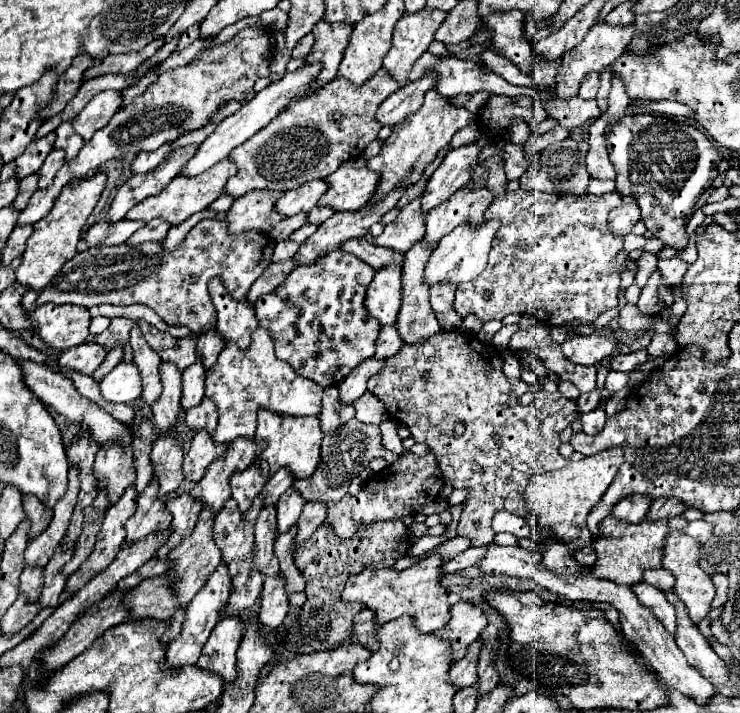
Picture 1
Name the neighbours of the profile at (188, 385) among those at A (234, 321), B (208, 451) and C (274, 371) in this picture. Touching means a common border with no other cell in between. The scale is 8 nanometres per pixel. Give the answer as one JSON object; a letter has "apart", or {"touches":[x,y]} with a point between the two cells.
{"A":"apart","B":"apart","C":{"touches":[204,382]}}

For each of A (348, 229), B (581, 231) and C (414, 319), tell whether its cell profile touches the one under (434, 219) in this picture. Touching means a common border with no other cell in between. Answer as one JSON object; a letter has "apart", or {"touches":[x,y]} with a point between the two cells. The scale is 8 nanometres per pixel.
{"A":"apart","B":{"touches":[485,209]},"C":{"touches":[425,244]}}

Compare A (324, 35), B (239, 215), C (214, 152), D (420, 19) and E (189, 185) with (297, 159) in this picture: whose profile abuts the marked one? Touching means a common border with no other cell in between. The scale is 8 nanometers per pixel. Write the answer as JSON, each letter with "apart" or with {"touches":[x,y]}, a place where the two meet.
{"A":{"touches":[324,86]},"B":{"touches":[257,189]},"C":{"touches":[265,125]},"D":{"touches":[390,77]},"E":{"touches":[230,176]}}

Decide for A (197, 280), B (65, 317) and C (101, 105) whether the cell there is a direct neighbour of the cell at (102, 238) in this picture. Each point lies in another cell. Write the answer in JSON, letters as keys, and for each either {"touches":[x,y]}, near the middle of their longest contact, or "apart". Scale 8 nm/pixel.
{"A":{"touches":[103,246]},"B":"apart","C":"apart"}

